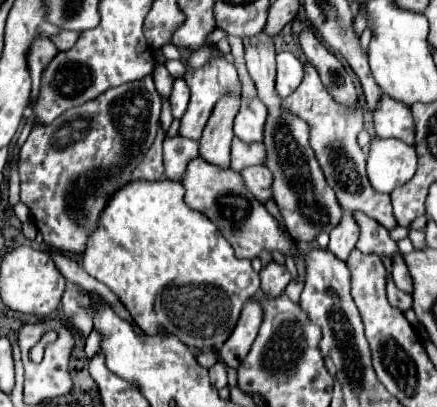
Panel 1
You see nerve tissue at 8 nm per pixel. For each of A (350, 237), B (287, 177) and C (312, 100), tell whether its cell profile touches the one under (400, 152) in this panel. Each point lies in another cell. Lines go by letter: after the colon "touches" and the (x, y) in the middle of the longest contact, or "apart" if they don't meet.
A: apart
B: apart
C: touches (369, 180)

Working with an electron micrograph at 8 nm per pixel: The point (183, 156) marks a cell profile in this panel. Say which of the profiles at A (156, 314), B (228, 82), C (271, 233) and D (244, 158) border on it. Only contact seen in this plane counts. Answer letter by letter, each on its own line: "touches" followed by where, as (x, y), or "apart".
A: touches (171, 180)
B: touches (187, 138)
C: touches (187, 166)
D: apart

